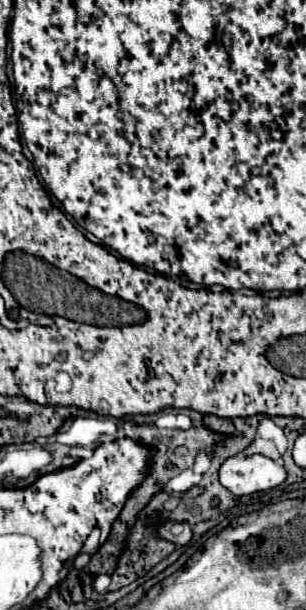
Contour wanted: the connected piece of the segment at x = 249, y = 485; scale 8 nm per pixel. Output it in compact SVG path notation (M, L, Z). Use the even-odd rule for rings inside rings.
M233 455L223 461L219 469L219 481L233 495L249 495L257 491L267 491L285 481L287 473L281 463L265 455L243 457Z

